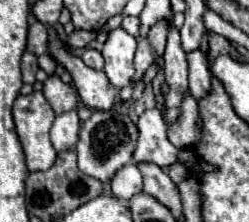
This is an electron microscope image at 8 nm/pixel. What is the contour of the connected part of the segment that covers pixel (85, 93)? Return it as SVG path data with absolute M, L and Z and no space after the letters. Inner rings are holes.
M49 29L49 51L57 59L57 63L65 65L65 69L71 73L75 89L77 89L81 101L89 109L109 111L119 105L119 89L111 87L107 75L103 71L85 67L79 57L73 57L71 53L67 53L65 45L61 41L57 41L55 31L51 31L51 29Z

